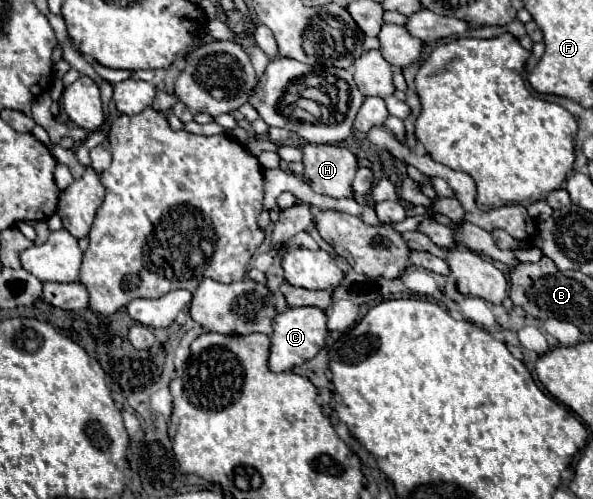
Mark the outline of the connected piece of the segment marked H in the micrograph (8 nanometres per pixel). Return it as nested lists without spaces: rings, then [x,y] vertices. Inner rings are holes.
[[[310,143],[298,145],[298,149],[302,151],[302,163],[304,163],[302,179],[304,183],[310,185],[312,191],[330,195],[334,199],[344,199],[344,197],[354,195],[352,179],[358,169],[358,159],[350,149],[340,147],[340,145],[310,145]]]

